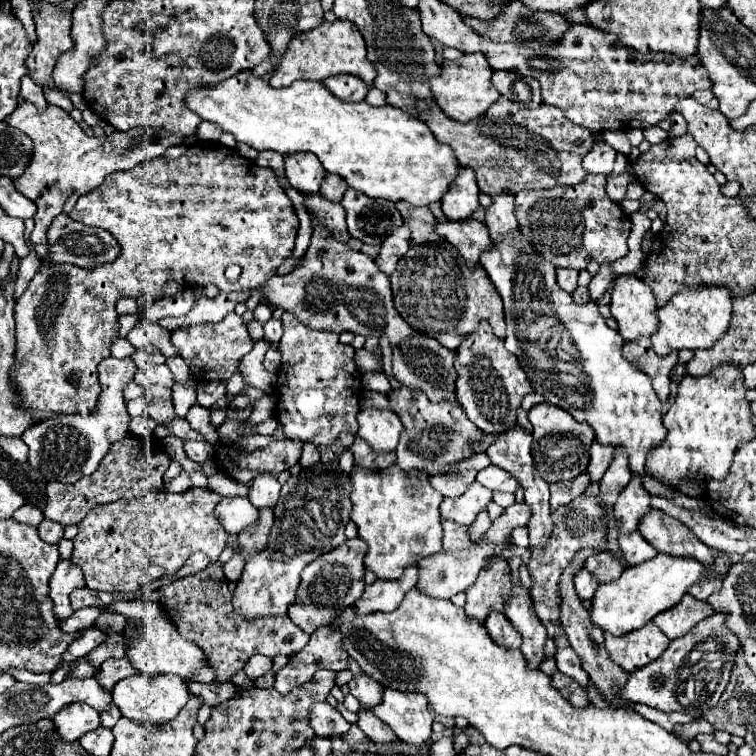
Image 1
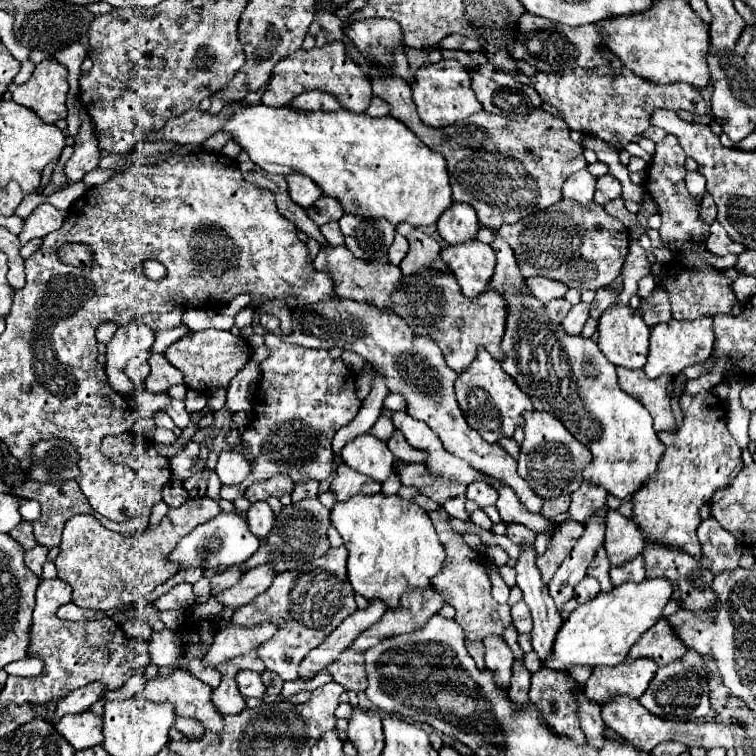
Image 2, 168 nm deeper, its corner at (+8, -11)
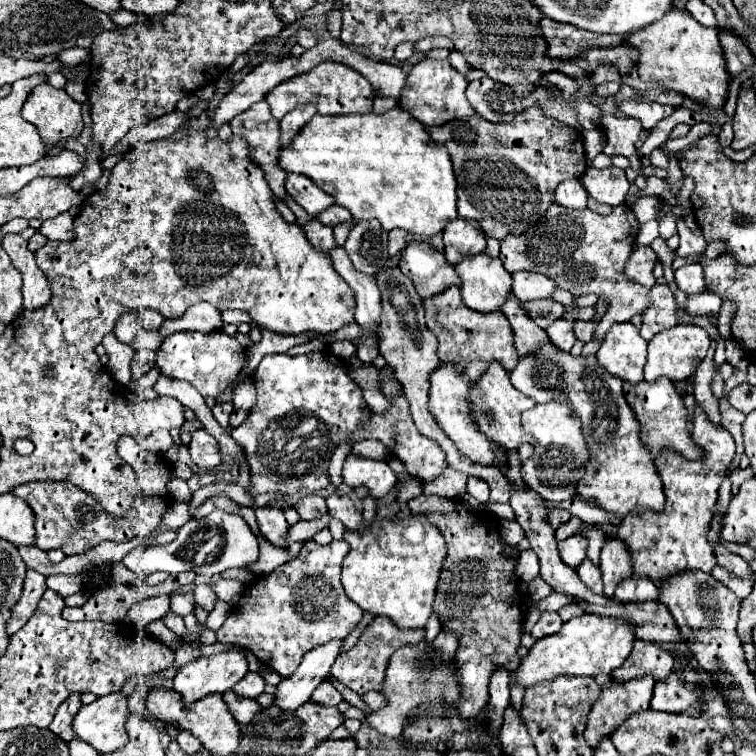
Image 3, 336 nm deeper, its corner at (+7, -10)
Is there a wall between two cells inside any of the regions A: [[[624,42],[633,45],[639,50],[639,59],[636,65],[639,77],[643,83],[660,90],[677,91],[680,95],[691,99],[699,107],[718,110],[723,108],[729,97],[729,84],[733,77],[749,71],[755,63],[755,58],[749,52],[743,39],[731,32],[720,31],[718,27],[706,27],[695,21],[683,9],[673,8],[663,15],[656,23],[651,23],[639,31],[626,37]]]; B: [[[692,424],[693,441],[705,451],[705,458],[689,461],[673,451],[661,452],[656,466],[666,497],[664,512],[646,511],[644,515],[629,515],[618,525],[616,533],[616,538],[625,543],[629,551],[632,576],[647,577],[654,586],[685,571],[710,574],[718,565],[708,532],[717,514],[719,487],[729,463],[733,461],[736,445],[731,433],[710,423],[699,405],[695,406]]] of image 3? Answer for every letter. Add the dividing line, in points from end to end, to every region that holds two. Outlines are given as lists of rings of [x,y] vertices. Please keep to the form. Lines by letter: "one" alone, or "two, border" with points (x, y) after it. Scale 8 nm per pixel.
A: two, border (720, 31), (718, 38), (725, 66), (732, 77)
B: one

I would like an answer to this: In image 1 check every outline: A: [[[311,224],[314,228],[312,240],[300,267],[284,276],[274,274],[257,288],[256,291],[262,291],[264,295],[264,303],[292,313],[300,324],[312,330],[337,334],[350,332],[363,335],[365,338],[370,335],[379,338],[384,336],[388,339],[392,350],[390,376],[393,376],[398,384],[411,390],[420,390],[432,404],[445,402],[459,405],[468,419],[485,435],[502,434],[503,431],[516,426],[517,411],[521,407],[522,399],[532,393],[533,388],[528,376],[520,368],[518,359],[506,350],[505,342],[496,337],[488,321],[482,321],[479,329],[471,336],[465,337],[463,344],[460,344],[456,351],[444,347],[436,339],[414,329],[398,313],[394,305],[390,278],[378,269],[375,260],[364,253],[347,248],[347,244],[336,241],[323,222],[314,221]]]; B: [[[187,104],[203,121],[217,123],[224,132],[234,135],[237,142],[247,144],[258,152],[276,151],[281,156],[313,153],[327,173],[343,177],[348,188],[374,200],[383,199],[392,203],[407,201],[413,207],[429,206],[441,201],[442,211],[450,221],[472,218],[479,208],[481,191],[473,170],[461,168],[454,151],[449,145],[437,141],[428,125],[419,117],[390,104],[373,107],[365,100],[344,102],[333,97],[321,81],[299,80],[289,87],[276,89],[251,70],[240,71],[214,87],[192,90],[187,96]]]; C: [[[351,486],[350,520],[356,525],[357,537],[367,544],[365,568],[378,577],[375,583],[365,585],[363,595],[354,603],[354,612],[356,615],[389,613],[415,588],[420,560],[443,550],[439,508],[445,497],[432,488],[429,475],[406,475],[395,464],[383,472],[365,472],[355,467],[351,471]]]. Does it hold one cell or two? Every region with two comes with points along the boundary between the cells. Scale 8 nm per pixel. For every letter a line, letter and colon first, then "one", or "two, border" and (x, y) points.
A: two, border (456, 351), (454, 359), (456, 372), (455, 397), (459, 404)
B: two, border (460, 167), (450, 184), (441, 200)
C: two, border (416, 564), (410, 564), (403, 571), (399, 579), (378, 580)

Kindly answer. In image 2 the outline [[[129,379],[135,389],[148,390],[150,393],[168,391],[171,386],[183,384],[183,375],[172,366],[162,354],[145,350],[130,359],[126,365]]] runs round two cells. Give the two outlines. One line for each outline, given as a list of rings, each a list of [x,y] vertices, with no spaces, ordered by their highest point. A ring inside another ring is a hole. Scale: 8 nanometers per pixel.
[[[145,350],[140,352],[138,356],[130,359],[126,365],[127,375],[132,379],[135,389],[145,390],[145,381],[147,381],[151,368],[149,366],[150,351]]]
[[[156,352],[150,353],[149,366],[151,372],[147,381],[145,381],[145,389],[150,393],[160,393],[168,391],[171,386],[183,384],[183,375],[178,368],[172,366],[162,354]]]

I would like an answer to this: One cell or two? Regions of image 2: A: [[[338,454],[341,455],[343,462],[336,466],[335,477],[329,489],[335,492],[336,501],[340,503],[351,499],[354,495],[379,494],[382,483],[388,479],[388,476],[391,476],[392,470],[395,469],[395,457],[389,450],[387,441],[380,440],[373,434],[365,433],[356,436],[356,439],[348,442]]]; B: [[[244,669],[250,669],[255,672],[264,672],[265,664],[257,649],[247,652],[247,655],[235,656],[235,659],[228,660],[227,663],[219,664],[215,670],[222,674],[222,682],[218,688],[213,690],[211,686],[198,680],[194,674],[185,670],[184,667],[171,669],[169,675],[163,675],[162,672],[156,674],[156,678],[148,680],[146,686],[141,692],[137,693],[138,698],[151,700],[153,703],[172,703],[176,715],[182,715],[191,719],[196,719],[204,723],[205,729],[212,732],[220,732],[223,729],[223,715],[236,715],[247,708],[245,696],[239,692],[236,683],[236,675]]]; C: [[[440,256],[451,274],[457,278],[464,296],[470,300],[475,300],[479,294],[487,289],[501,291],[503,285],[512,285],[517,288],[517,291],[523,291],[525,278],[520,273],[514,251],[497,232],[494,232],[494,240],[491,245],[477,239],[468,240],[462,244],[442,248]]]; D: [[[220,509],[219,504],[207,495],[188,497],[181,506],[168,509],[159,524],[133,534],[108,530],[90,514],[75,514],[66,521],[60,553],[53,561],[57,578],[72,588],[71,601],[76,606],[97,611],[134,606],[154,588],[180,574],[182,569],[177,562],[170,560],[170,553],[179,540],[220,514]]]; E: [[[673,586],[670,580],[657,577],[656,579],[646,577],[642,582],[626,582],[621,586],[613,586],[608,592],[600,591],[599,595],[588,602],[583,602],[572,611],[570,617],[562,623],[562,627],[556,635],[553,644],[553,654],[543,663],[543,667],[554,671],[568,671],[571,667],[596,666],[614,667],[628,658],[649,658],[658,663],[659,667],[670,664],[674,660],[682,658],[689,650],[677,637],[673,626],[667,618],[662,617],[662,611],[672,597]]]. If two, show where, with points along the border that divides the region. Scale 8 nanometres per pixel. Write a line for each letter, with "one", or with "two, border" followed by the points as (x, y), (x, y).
A: two, border (343, 460), (349, 467), (377, 479), (381, 483)
B: two, border (213, 690), (210, 694), (210, 699), (222, 715)
C: two, border (491, 245), (495, 256), (495, 265), (488, 283), (489, 288)
D: one
E: two, border (661, 616), (630, 647), (627, 653), (628, 657)

